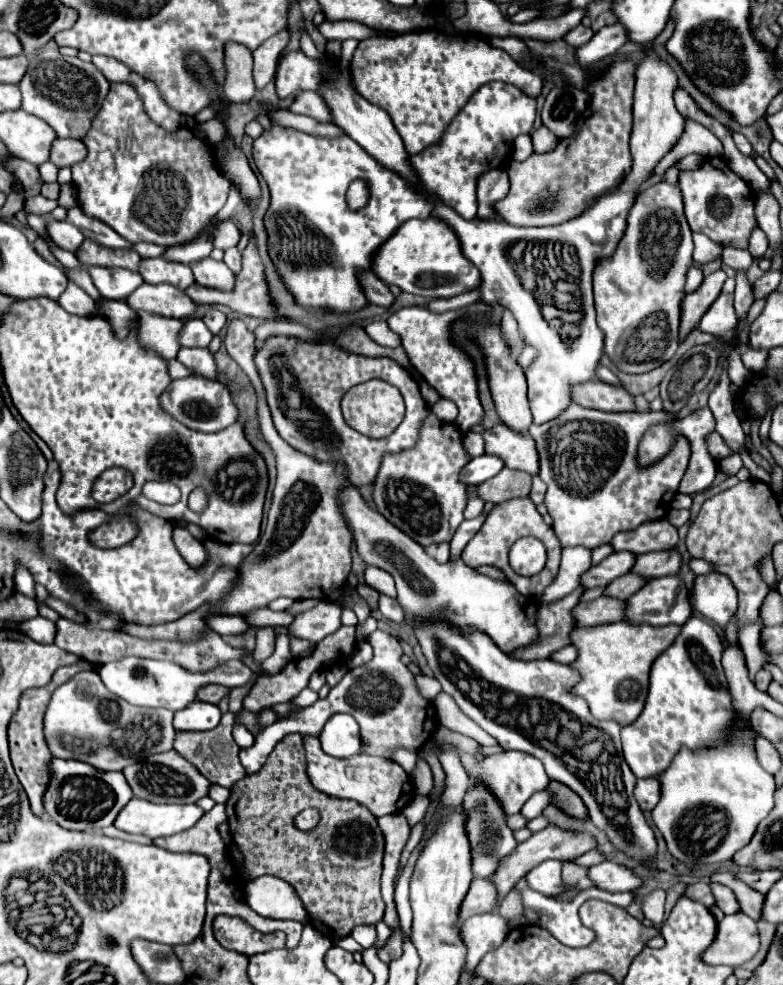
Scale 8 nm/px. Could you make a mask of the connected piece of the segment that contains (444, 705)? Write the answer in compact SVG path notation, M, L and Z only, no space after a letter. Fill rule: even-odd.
M443 692L435 698L433 704L437 710L437 718L445 728L459 732L459 734L467 734L485 746L497 746L497 740L493 736L485 734L485 730L481 730L477 724L473 724L473 720L469 720L463 712L459 712L457 704L453 704L453 700L449 700L449 696L445 696Z

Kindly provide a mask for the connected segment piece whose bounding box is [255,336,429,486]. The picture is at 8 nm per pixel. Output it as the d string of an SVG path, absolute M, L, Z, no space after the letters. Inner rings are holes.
M273 336L267 338L263 342L263 348L255 354L255 364L263 380L267 404L271 408L271 416L279 436L293 448L315 456L321 462L343 462L355 486L373 484L373 476L377 476L377 468L381 466L381 458L385 452L401 452L405 448L411 448L417 440L421 420L425 420L425 416L429 414L429 406L421 398L419 386L415 384L411 374L391 358L367 358L351 354L333 346L331 342L309 344L295 338ZM373 378L393 384L401 392L407 408L399 428L389 438L381 440L359 434L343 420L341 414L343 394L349 388Z

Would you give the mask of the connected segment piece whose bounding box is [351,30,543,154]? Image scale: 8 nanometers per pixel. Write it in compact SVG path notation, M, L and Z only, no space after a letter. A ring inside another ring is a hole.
M441 30L361 40L351 58L351 78L363 98L391 116L409 154L417 154L425 146L435 144L443 128L457 116L471 94L487 84L487 80L515 84L527 96L539 96L543 82L537 74L515 66L515 60L507 52L489 46L487 40L475 36L449 36Z

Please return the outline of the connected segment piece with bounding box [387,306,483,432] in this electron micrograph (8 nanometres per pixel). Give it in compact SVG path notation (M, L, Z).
M407 306L397 310L395 314L389 316L387 324L389 328L399 334L401 346L405 348L409 362L415 366L415 370L447 400L453 400L459 408L459 416L455 424L467 432L471 426L479 424L483 418L483 408L477 396L477 380L475 380L475 370L473 362L469 356L459 352L455 346L449 342L449 324L459 318L461 312L449 312L435 316L423 306Z

